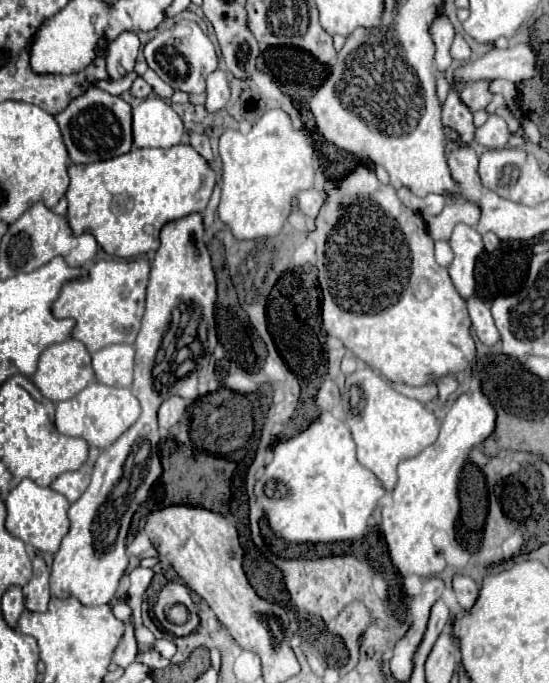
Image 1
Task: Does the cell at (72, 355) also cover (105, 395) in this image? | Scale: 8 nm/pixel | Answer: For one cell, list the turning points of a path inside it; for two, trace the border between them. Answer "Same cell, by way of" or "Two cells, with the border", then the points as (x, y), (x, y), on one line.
Two cells, with the border (56, 403), (74, 398), (83, 388), (96, 381)

